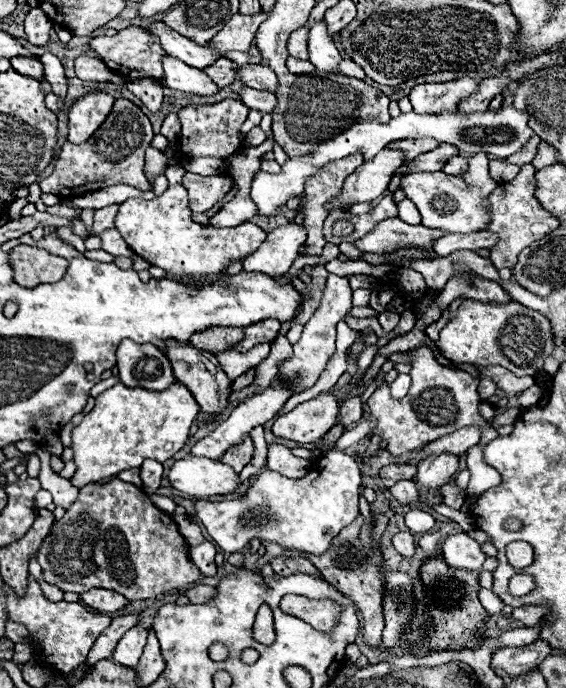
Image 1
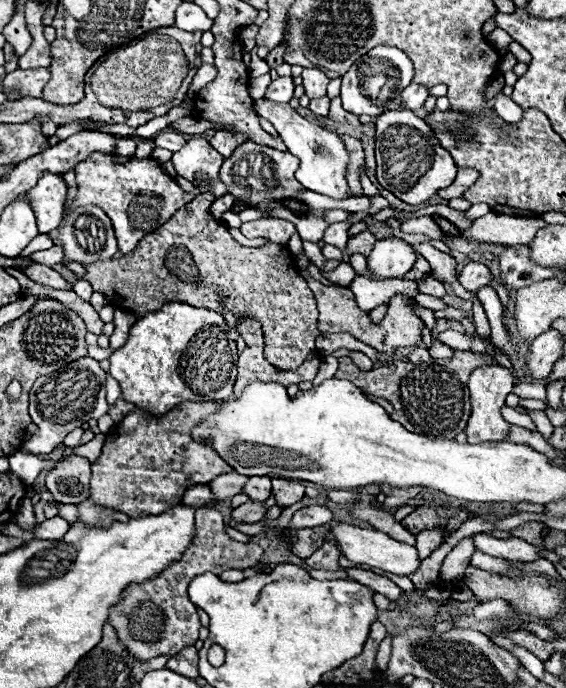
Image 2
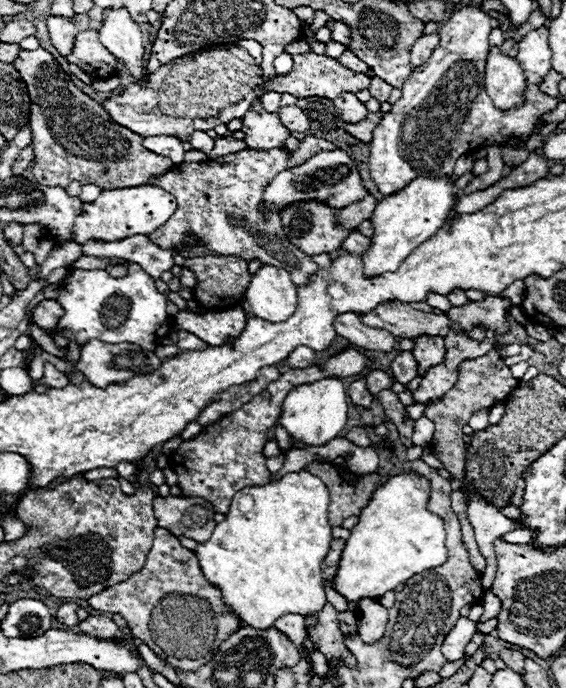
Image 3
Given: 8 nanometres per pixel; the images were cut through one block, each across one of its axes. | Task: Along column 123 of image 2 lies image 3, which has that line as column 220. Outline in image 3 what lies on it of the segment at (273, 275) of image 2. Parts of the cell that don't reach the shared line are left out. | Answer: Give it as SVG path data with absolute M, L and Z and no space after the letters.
M200 256L200 258L186 258L184 266L194 270L196 278L198 278L198 286L194 290L196 300L210 310L220 310L220 308L228 308L234 304L240 304L248 284L250 284L250 272L248 272L248 264L240 258L234 256Z

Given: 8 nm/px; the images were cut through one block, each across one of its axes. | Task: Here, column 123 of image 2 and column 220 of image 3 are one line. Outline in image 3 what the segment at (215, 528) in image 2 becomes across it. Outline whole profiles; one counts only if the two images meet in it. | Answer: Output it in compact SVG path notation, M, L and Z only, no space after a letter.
M166 528L154 530L154 544L150 548L146 564L140 572L136 572L134 576L130 576L130 580L126 580L122 584L110 586L104 592L90 596L86 602L94 610L120 614L138 640L148 644L172 668L180 668L180 670L200 668L206 660L210 660L214 656L214 652L218 652L222 640L226 640L226 636L230 636L230 632L234 632L240 626L240 620L222 602L220 590L204 578L196 554L192 550L184 548L176 536L166 532Z

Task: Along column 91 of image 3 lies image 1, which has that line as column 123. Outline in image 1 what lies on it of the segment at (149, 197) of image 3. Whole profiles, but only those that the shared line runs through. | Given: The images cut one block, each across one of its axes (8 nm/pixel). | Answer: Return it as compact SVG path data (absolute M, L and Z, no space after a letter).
M168 168L168 190L154 200L128 198L120 204L116 216L116 228L134 254L142 256L152 266L164 268L170 276L222 276L228 266L240 258L250 256L266 240L266 232L252 222L244 222L234 228L202 226L190 220L190 208L186 204L186 188L182 186L184 168Z

